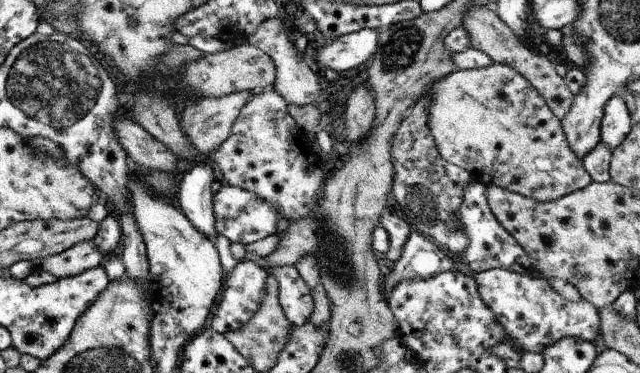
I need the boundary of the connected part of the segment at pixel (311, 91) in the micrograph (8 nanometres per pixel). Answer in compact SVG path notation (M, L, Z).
M275 18L263 21L261 27L253 35L246 37L245 40L273 59L276 73L273 90L281 95L289 105L303 107L304 105L318 104L323 88L323 77L318 72L311 70L299 55L299 51L295 49L295 45L291 43L291 39L283 29L281 19Z

